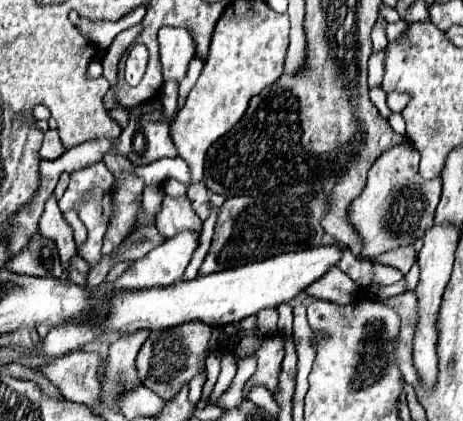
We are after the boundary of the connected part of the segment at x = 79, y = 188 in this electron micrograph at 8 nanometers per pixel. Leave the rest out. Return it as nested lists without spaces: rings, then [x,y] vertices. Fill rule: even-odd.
[[[96,163],[96,165],[84,167],[80,171],[74,171],[70,175],[70,185],[68,185],[66,193],[58,200],[58,206],[62,212],[72,210],[78,205],[76,213],[88,229],[88,241],[82,247],[78,247],[78,255],[84,257],[90,265],[96,265],[102,257],[100,249],[102,249],[104,233],[108,229],[108,221],[112,217],[112,207],[114,207],[114,197],[112,197],[114,187],[116,187],[116,179],[114,179],[112,171],[108,171],[108,167],[104,163]],[[86,195],[90,195],[90,197],[86,197]]]

